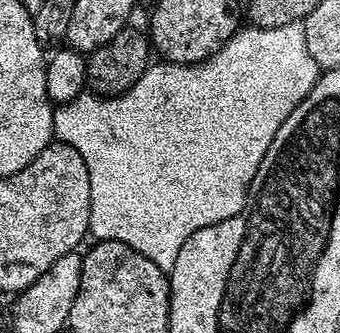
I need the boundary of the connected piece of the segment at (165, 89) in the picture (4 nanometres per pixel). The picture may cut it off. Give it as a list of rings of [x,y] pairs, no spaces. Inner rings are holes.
[[[302,22],[289,25],[277,25],[275,29],[244,26],[232,35],[231,40],[217,53],[213,53],[204,63],[169,63],[152,62],[146,73],[125,92],[124,95],[108,97],[97,95],[85,89],[73,101],[61,103],[55,107],[54,138],[65,145],[73,145],[81,157],[85,157],[85,169],[89,169],[89,193],[91,194],[91,229],[90,234],[96,240],[112,239],[121,241],[137,253],[149,257],[153,265],[170,273],[177,261],[177,253],[181,253],[181,245],[197,229],[205,229],[209,225],[217,225],[229,217],[233,217],[243,208],[247,200],[247,190],[251,188],[253,177],[265,157],[265,153],[273,146],[273,137],[277,137],[277,129],[285,125],[285,117],[301,105],[301,101],[315,87],[321,69],[313,57],[309,57],[309,45],[305,45],[305,29]]]

